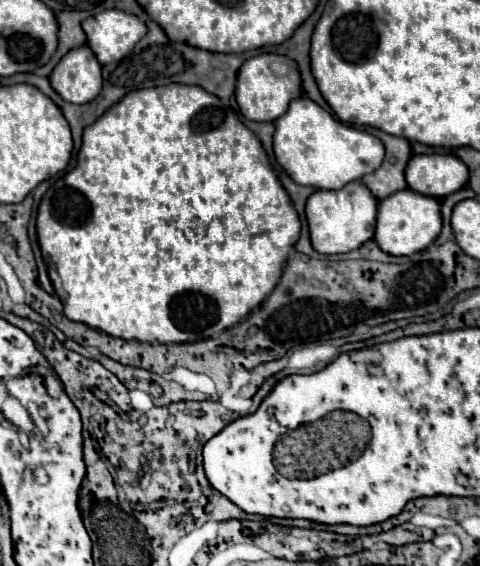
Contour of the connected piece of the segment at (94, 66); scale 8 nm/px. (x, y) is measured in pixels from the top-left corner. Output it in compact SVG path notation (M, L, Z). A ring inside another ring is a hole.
M88 46L74 48L58 62L50 84L66 102L92 102L102 88L102 66Z

